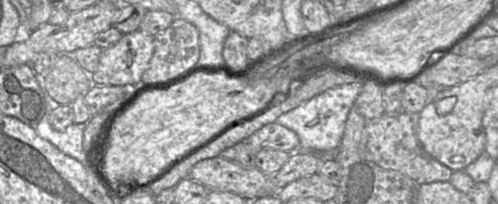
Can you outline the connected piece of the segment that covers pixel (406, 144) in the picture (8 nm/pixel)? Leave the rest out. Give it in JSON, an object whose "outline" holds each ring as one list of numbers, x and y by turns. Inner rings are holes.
{"outline":[[401,111,392,116,384,113,366,124,366,147,371,159,380,167,396,170,410,177,417,185,435,181,448,182,453,171,432,157,418,139,419,113]]}

